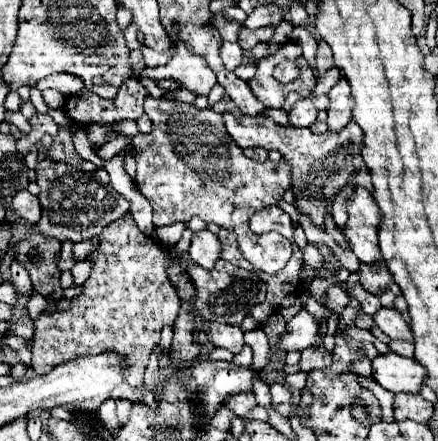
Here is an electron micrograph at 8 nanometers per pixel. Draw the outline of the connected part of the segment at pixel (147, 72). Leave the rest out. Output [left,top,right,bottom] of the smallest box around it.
[140,43,216,97]

